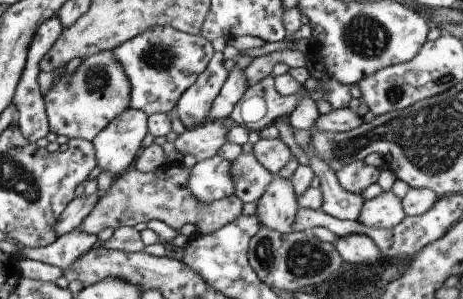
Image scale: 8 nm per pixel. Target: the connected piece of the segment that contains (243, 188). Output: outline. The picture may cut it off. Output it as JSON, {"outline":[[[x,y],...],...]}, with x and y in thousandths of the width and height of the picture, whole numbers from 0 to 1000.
{"outline":[[[518,515],[501,555],[508,592],[508,649],[529,679],[557,672],[594,602],[594,582],[579,572],[546,515]]]}

